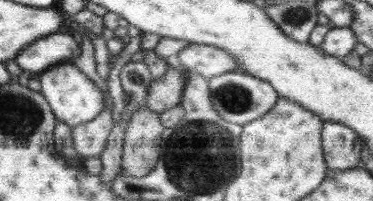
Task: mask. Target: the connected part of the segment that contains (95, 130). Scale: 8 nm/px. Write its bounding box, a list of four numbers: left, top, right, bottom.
[73,109,113,158]

